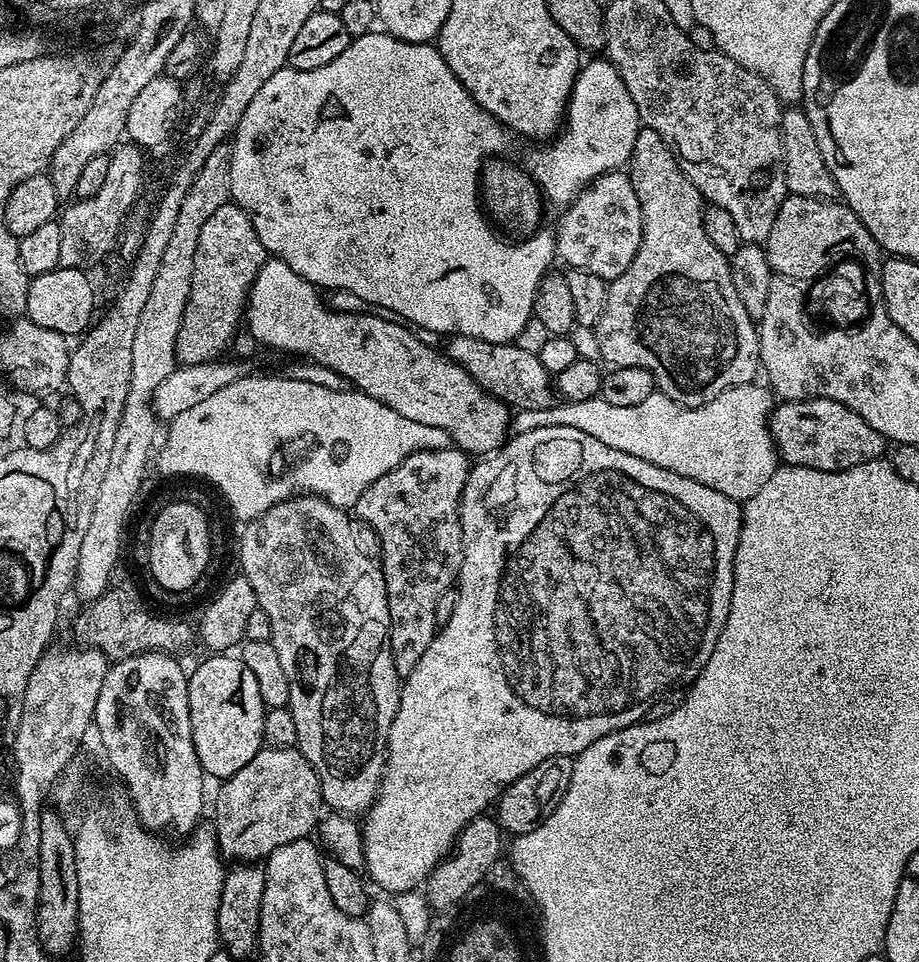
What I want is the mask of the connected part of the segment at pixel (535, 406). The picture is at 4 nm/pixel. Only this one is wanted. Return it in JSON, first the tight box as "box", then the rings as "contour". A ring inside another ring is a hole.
{"box":[445,335,556,410],"contour":[[[469,335],[452,336],[445,343],[445,355],[462,366],[486,392],[509,407],[518,410],[542,410],[555,405],[556,392],[552,376],[542,366],[535,351],[530,352],[516,342],[488,343]]]}

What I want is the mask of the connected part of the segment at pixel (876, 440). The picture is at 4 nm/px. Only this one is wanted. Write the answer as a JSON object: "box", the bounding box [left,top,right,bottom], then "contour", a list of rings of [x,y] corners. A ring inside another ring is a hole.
{"box":[768,398,886,472],"contour":[[[826,398],[817,400],[786,400],[773,407],[768,429],[777,457],[785,465],[793,464],[823,472],[845,472],[885,455],[886,441],[866,418],[858,418],[854,410]]]}

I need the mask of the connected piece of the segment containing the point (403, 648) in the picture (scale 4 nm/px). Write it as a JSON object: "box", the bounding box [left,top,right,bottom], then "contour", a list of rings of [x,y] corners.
{"box":[354,446,470,678],"contour":[[[455,446],[442,450],[422,450],[407,456],[401,464],[394,466],[378,482],[366,486],[362,498],[358,498],[354,509],[360,523],[368,524],[380,543],[380,561],[386,578],[386,598],[390,606],[390,650],[394,666],[401,678],[408,676],[418,666],[426,646],[438,631],[436,611],[444,591],[457,583],[462,566],[462,526],[460,525],[460,499],[470,467],[469,453]]]}

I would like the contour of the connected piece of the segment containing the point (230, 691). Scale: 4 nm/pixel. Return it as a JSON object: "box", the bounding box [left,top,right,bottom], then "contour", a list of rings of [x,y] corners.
{"box":[188,654,265,782],"contour":[[[212,654],[196,669],[191,669],[188,678],[188,705],[190,706],[190,726],[192,727],[192,741],[194,750],[198,754],[198,762],[202,766],[205,777],[217,776],[217,781],[223,782],[229,776],[238,774],[254,754],[265,747],[263,736],[263,720],[265,714],[262,694],[258,694],[258,682],[254,674],[246,670],[236,654]]]}

